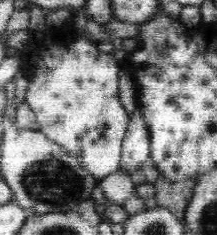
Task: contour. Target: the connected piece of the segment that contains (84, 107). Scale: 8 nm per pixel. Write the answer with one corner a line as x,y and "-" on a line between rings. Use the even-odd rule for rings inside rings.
87,38
65,46
41,46
25,102
36,116
40,130
75,156
85,169
103,181
120,170
121,147
130,116
120,103
117,55
101,54

